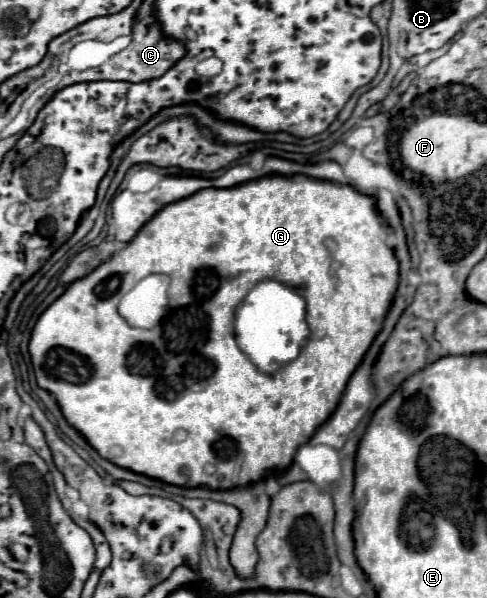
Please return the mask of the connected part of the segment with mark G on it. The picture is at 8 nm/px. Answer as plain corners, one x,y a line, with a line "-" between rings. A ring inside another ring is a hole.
270,175
270,177
248,181
238,187
230,187
230,189
202,189
186,199
180,199
180,201
170,203
164,209
160,209
136,233
136,237
124,249
114,253
108,261
100,263
86,277
80,277
74,283
70,283
70,287
38,317
38,321
32,329
30,347
28,347
36,381
42,389
50,391
56,397
66,421
86,437
86,441
100,453
100,457
116,463
118,467
124,467
134,473
140,473
140,475
146,475
152,479
160,479
164,483
178,485
178,487
208,485
214,489
232,489
232,487
244,487
250,483
258,483
260,479
264,479
264,475
268,471
290,467
294,461
294,453
304,443
310,441
310,437
316,433
316,429
324,421
328,421
328,417
334,413
334,409
342,397
342,391
344,391
350,375
356,371
364,353
372,345
374,337
380,333
384,317
390,309
390,303
392,303
396,287
398,287
398,259
394,257
394,251
386,245
386,235
388,235
388,229
386,229
380,213
376,211
374,199
358,193
350,185
310,179
304,175
294,175
294,177
-
150,273
166,273
172,279
166,331
162,327
154,327
150,331
130,329
126,325
126,321
122,321
122,317
116,313
116,305
118,305
120,297
124,297
134,287
134,283
138,283
142,277
146,277
-
208,463
216,465
216,471
210,475
204,473
204,465
208,465

